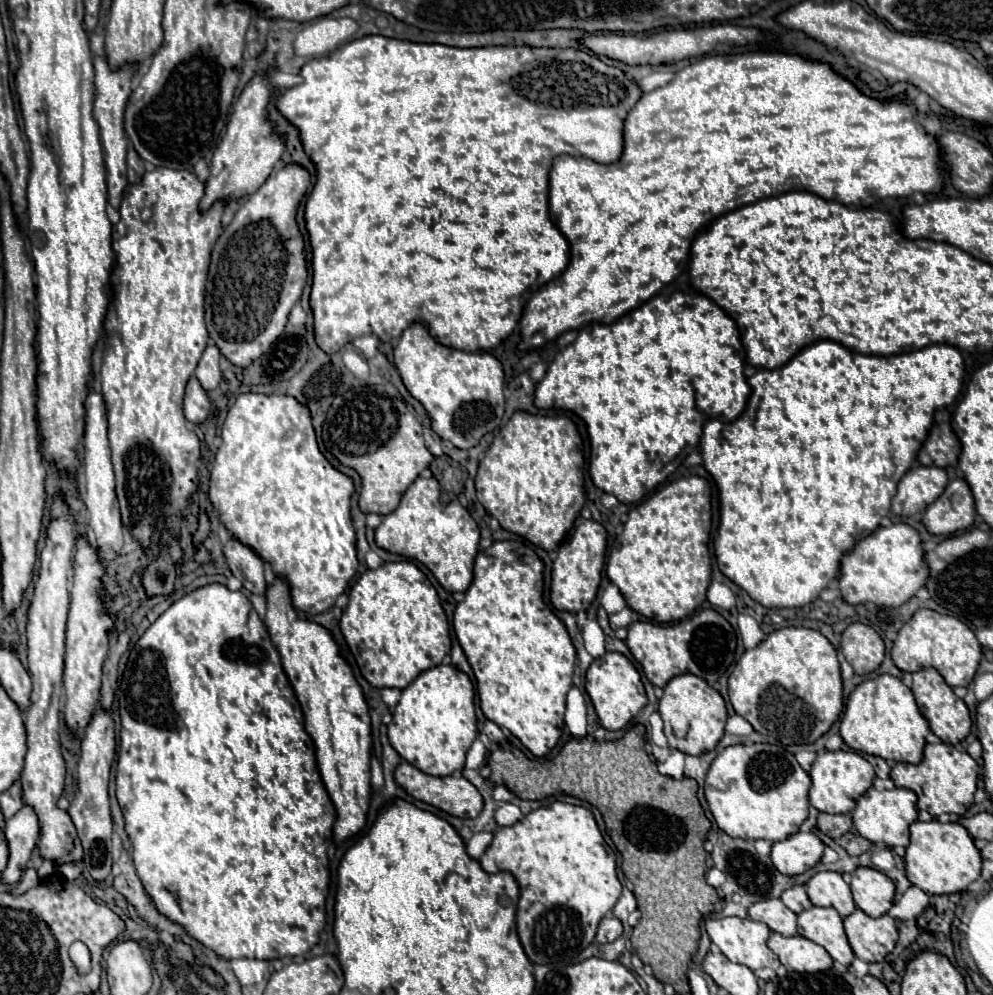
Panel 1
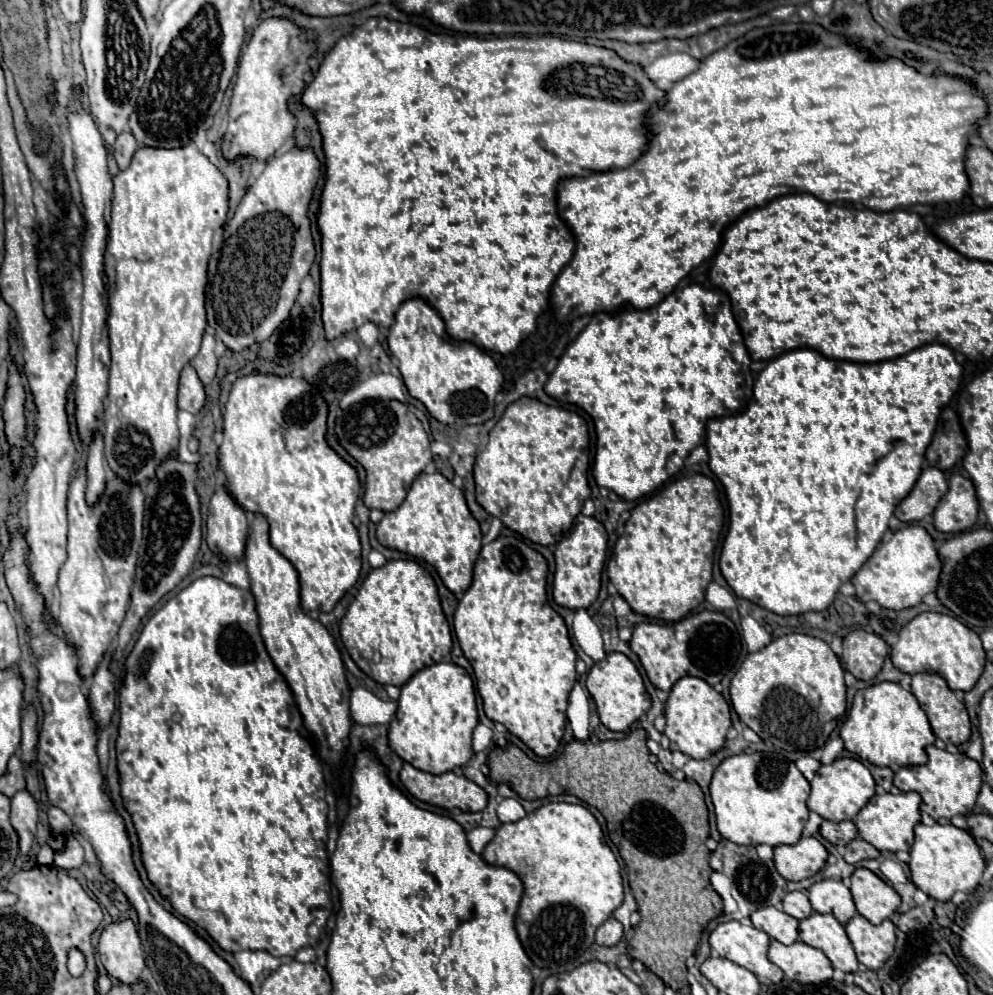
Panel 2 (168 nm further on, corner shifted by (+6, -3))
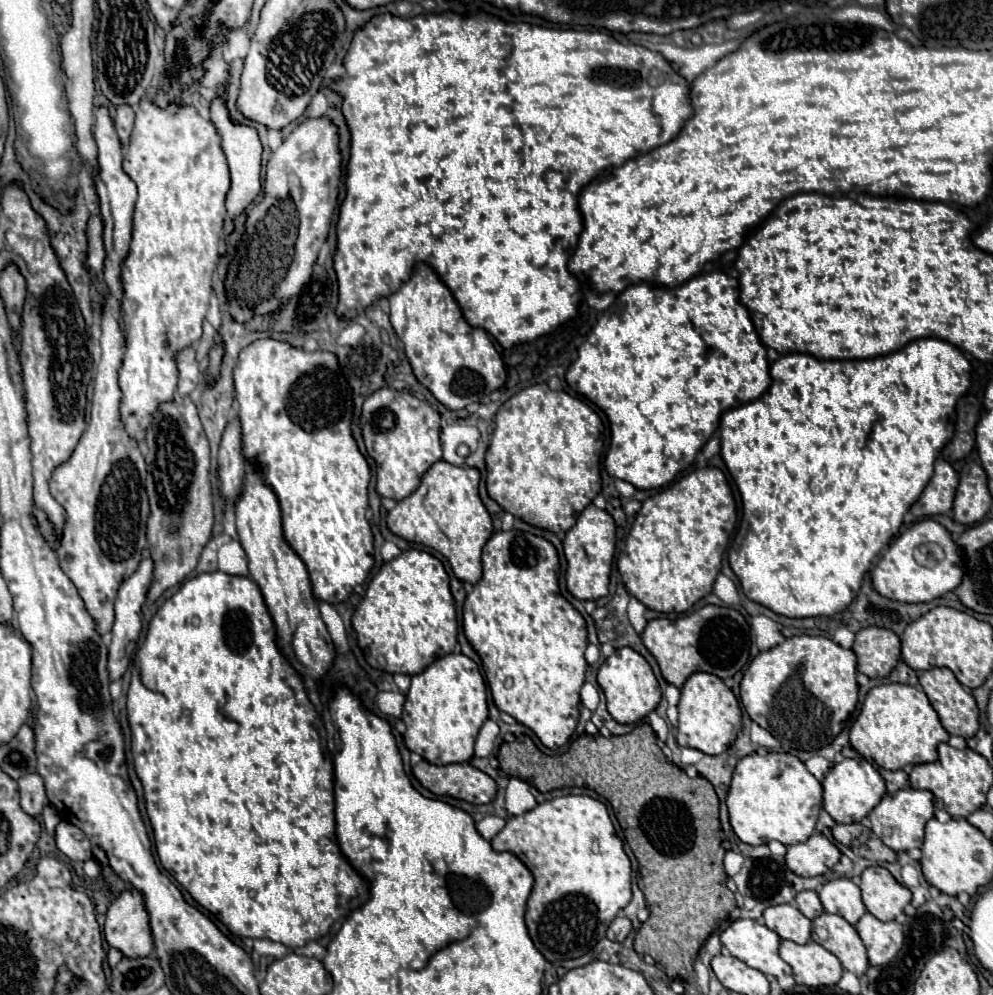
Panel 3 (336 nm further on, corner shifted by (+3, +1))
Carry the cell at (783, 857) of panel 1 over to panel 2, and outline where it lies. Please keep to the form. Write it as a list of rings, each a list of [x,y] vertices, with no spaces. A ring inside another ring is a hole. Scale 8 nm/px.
[[[802,837],[794,845],[774,847],[774,865],[776,871],[786,881],[802,881],[818,873],[824,867],[828,857],[826,847],[814,837]]]

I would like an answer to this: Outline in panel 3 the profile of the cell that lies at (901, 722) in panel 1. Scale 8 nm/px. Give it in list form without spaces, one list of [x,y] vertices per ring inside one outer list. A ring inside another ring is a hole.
[[[889,683],[889,685],[879,685],[873,687],[863,703],[863,709],[855,721],[855,725],[851,727],[851,745],[857,753],[861,753],[863,757],[873,759],[877,765],[895,771],[897,763],[899,767],[905,765],[919,765],[919,763],[933,763],[937,759],[937,745],[939,743],[947,743],[949,741],[949,733],[941,727],[939,717],[935,713],[935,709],[931,707],[927,695],[919,689],[919,687],[911,687],[911,685],[901,685],[901,683]]]

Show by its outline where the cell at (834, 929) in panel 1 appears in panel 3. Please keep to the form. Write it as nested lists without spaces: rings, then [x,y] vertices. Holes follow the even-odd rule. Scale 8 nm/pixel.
[[[823,913],[813,921],[813,941],[837,955],[841,965],[861,977],[867,967],[867,951],[865,945],[855,931],[853,925],[849,925],[841,915]]]

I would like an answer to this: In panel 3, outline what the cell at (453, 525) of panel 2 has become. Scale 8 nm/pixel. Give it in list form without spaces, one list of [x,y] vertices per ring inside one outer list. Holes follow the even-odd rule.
[[[437,461],[423,475],[419,489],[401,499],[387,515],[387,525],[395,535],[445,555],[455,577],[467,583],[481,579],[481,549],[493,533],[491,517],[479,499],[479,481],[481,473],[475,467],[455,467],[447,461]]]

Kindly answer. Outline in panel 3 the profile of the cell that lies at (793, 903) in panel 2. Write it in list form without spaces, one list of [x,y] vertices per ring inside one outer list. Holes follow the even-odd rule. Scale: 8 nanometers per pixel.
[[[801,891],[797,897],[795,897],[795,905],[797,909],[809,917],[811,921],[817,919],[821,913],[823,913],[823,905],[819,901],[819,895],[815,891]]]

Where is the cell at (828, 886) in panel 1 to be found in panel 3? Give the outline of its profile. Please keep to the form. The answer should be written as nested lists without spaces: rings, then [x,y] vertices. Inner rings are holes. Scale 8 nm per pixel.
[[[835,879],[821,887],[819,899],[827,913],[841,915],[851,925],[865,915],[865,905],[861,901],[861,889],[851,879]]]

